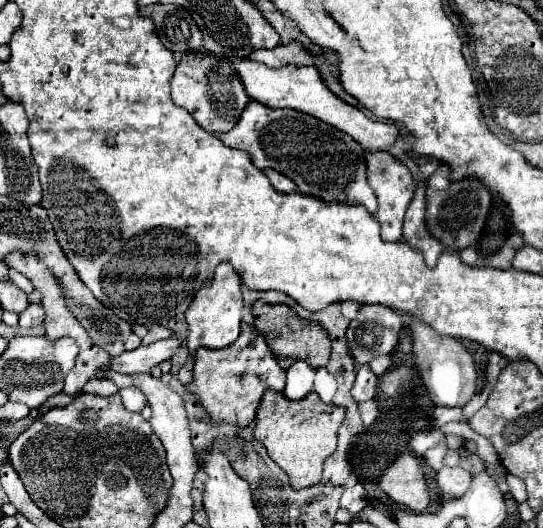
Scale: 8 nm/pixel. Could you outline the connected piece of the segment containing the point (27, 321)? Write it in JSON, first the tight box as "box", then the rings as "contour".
{"box":[19,304,45,328],"contour":[[[29,304],[29,308],[23,314],[19,314],[19,326],[21,328],[37,328],[43,324],[43,318],[45,318],[43,308],[39,304]]]}

